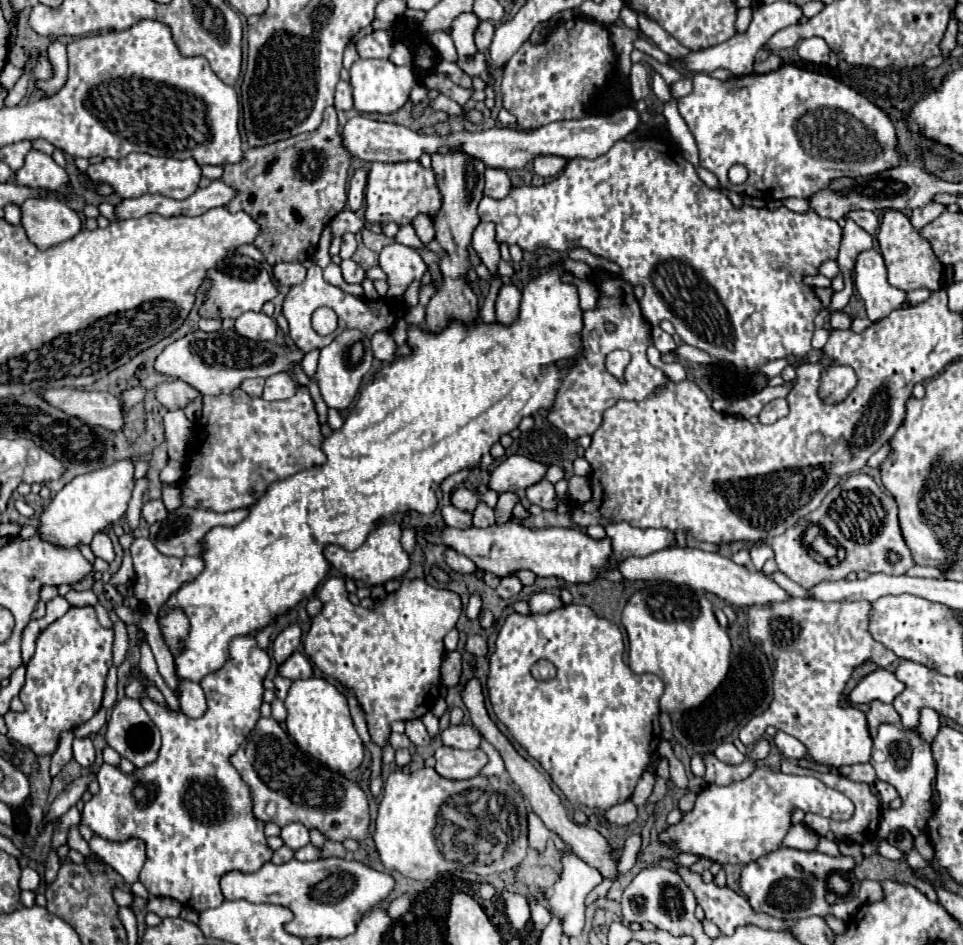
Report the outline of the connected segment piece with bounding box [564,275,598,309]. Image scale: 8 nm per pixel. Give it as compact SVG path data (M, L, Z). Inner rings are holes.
M576 275L572 277L564 277L564 281L572 281L572 285L576 285L578 295L580 295L580 307L582 309L594 309L596 299L598 299L598 289L594 287L594 283L578 279Z

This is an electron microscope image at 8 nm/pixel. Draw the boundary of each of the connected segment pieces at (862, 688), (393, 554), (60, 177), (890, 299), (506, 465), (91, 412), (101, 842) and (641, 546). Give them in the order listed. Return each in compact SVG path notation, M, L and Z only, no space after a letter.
M876 669L874 673L868 673L846 697L852 705L882 701L892 703L894 697L904 689L904 683L898 681L898 677L888 669Z
M382 523L380 527L376 527L366 543L354 551L346 551L338 545L326 545L324 547L324 557L328 559L328 563L338 569L344 577L350 577L350 579L356 579L356 581L362 581L364 585L368 587L374 587L374 585L384 585L392 579L398 579L406 573L406 569L410 567L410 559L406 555L406 551L402 549L400 545L400 525L396 523Z
M32 149L26 155L24 167L16 171L16 183L32 189L42 189L48 193L60 191L68 183L68 173L64 167L56 165L54 159L42 151Z
M876 249L860 251L854 265L854 287L866 303L870 321L880 321L890 311L904 307L906 293L886 281L884 259Z
M510 455L492 471L488 485L496 493L518 491L542 481L546 471L548 471L548 465L540 461L532 461L524 455Z
M50 389L42 397L66 411L68 415L80 417L88 425L100 425L112 433L118 433L126 425L126 411L120 397L112 393L98 391L78 391L78 389Z
M94 835L90 839L90 851L96 853L104 863L108 863L116 873L120 873L128 885L138 881L138 873L146 859L144 841L134 837L126 841L108 841Z
M628 523L606 525L606 535L612 537L612 561L624 557L646 557L676 545L676 535L668 529L638 529Z

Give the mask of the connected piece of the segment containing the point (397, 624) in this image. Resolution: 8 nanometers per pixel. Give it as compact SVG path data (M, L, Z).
M330 577L330 579L326 579L326 581L318 587L318 593L316 593L316 595L318 595L318 599L322 601L322 611L320 611L316 617L312 617L310 631L308 631L308 635L306 635L306 639L304 639L304 651L306 651L306 655L312 659L312 663L314 663L324 675L332 677L340 687L354 691L354 695L356 695L356 699L358 699L358 705L360 705L360 709L364 711L364 719L366 719L366 723L368 723L368 733L370 733L372 743L378 745L380 749L384 749L384 747L388 745L388 739L390 739L390 733L392 733L392 731L390 731L390 725L392 725L394 721L398 721L398 719L410 721L410 719L422 717L422 715L428 713L428 711L432 709L432 705L436 703L436 699L438 699L438 689L440 689L440 665L442 665L442 657L444 657L444 643L442 643L442 639L444 639L444 635L456 625L456 621L458 621L458 617L460 617L460 613L462 613L460 597L454 595L454 593L450 593L450 591L444 591L444 589L434 589L434 587L430 587L424 579L404 579L398 591L390 593L384 601L378 601L376 607L374 607L374 611L370 611L370 609L364 609L362 605L352 605L352 603L350 603L348 591L346 591L346 585L344 585L344 579L342 579L342 577Z

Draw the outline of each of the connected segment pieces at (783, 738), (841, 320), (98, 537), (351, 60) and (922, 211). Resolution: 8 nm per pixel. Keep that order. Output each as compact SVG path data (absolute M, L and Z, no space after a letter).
M778 731L776 737L774 737L774 743L776 743L776 747L782 751L782 755L786 759L804 759L808 755L806 745L802 741L798 741L796 737L788 735L788 733Z
M836 311L836 313L830 315L830 327L832 327L832 329L848 329L850 323L852 323L852 319L850 319L846 313Z
M96 533L94 539L92 539L92 543L90 543L90 547L92 547L92 551L94 551L96 557L102 557L102 559L108 561L108 563L114 561L112 541L110 541L110 537L108 537L106 533Z
M353 40L348 43L343 55L343 67L350 69L351 66L359 59L358 52L355 47L355 42Z
M930 201L926 207L914 209L914 211L912 211L912 215L910 215L912 227L914 227L916 231L918 231L918 229L922 229L922 227L924 227L924 225L928 225L930 221L934 221L942 211L944 211L944 205L934 203L934 201Z

